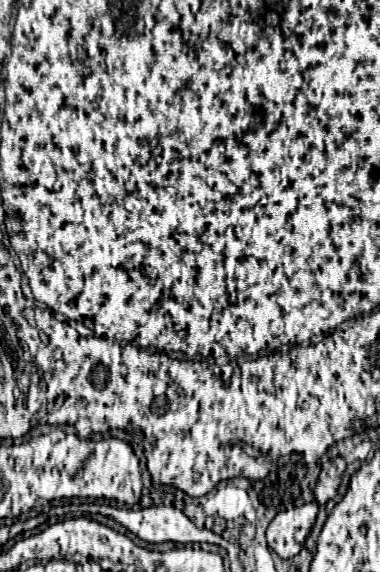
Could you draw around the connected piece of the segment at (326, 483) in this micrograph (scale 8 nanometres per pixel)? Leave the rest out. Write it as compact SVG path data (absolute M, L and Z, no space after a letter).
M335 457L333 461L323 463L323 469L319 473L319 481L317 487L313 489L317 503L323 507L329 499L333 499L337 495L337 489L341 485L341 479L345 475L345 459L343 457Z

